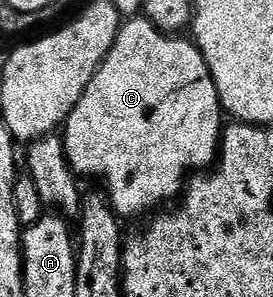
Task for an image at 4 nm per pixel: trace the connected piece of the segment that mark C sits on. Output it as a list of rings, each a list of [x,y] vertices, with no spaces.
[[[143,17],[129,18],[121,26],[120,32],[116,34],[116,40],[110,49],[110,53],[104,58],[102,65],[94,73],[90,85],[86,85],[78,105],[74,105],[74,109],[69,113],[66,122],[63,124],[62,138],[64,148],[68,154],[68,163],[72,170],[76,172],[77,176],[85,177],[84,175],[89,175],[92,179],[101,179],[104,182],[102,184],[103,190],[106,192],[109,201],[111,201],[112,208],[116,210],[121,220],[128,221],[128,219],[134,218],[135,215],[144,215],[147,211],[152,210],[152,212],[155,212],[157,209],[168,205],[163,205],[163,203],[170,202],[172,198],[175,200],[183,192],[186,186],[185,180],[189,176],[193,173],[203,173],[217,162],[222,128],[225,126],[226,119],[222,114],[218,89],[214,85],[214,77],[206,65],[203,53],[200,52],[200,48],[196,46],[191,38],[184,38],[188,37],[167,35],[165,31],[160,31],[153,25],[149,19]]]

